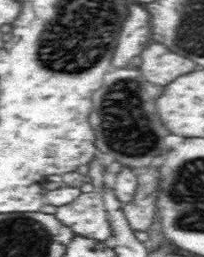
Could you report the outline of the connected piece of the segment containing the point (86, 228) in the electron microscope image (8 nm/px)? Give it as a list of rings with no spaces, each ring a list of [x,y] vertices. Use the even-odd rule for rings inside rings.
[[[98,191],[80,194],[72,202],[56,207],[54,216],[76,235],[105,241],[112,235],[104,198]]]

